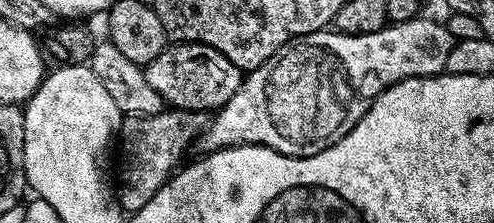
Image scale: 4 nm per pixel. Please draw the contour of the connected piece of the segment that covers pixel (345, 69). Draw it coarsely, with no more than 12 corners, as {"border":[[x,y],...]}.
{"border":[[447,25],[287,42],[205,125],[204,152],[314,156],[383,90],[445,73]]}

